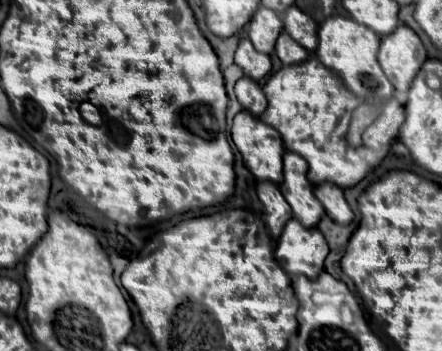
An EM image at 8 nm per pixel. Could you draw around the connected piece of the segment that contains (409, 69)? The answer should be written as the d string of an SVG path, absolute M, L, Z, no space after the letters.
M401 22L393 34L381 38L379 64L389 82L395 86L397 96L407 94L413 78L417 76L425 60L425 46L407 24Z

